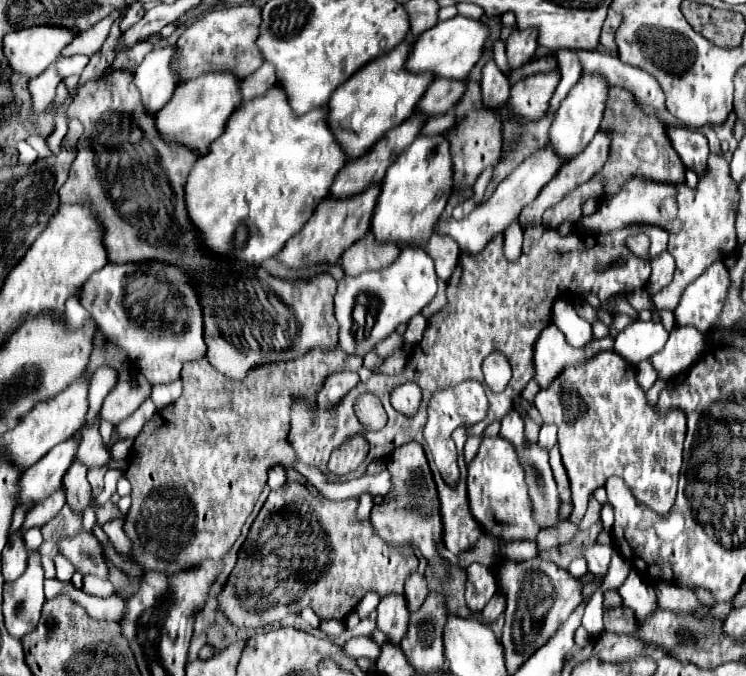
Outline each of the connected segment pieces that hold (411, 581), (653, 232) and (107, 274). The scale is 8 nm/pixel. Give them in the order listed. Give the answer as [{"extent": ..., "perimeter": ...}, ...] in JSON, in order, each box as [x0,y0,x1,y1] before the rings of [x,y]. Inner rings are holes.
[{"extent":[405,571,429,613],"perimeter":[[[417,571],[411,573],[405,583],[405,597],[407,597],[409,613],[415,613],[415,609],[419,609],[419,605],[423,605],[427,595],[429,595],[429,589],[427,589],[425,579]]]},{"extent":[647,227,667,255],"perimeter":[[[647,227],[647,235],[651,239],[651,255],[659,255],[661,251],[667,249],[667,231],[661,227]]]},{"extent":[81,263,207,385],"perimeter":[[[107,263],[103,269],[91,275],[91,279],[81,287],[81,303],[85,309],[91,311],[93,319],[97,321],[99,329],[107,335],[111,343],[115,343],[119,349],[125,349],[129,361],[133,367],[137,367],[152,385],[165,384],[179,379],[179,371],[183,363],[201,359],[207,353],[207,345],[203,339],[203,307],[199,303],[199,293],[197,287],[191,283],[175,285],[175,267],[173,265],[163,265],[165,269],[165,279],[171,283],[171,287],[177,287],[181,293],[181,301],[187,307],[187,321],[185,321],[185,333],[181,337],[167,337],[161,333],[145,333],[139,331],[143,327],[135,327],[129,319],[129,311],[125,307],[125,275],[131,275],[139,271],[141,267],[147,267],[153,263]]]}]

